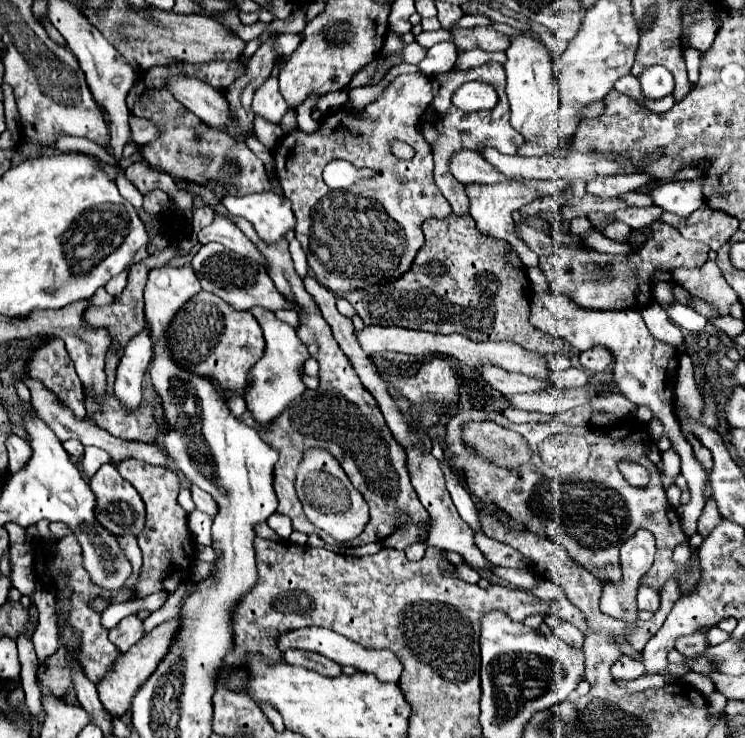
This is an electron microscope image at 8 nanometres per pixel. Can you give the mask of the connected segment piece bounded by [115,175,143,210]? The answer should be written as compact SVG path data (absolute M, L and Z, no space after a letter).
M117 175L115 183L117 189L119 189L119 193L121 193L121 197L125 197L125 199L131 203L135 209L139 210L143 204L143 195L137 191L137 187L131 185L131 183L127 181L125 175Z

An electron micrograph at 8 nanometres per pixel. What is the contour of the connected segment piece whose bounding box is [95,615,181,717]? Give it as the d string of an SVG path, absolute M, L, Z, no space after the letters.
M181 615L171 619L171 621L165 621L161 625L157 625L149 635L145 635L139 643L135 643L127 653L119 655L119 659L115 659L115 663L111 665L111 669L103 675L103 679L95 685L97 687L97 695L99 695L99 701L103 703L103 709L109 713L109 715L115 715L115 717L121 717L127 709L129 709L129 703L131 699L135 697L135 693L139 691L139 687L153 675L153 671L157 669L157 665L165 659L165 655L169 653L177 633L181 629Z

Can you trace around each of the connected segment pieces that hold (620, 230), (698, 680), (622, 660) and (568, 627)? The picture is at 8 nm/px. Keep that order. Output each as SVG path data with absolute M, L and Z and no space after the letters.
M611 221L611 223L605 225L605 229L603 229L603 235L605 235L605 237L609 237L609 239L613 239L613 241L621 241L621 243L627 243L629 233L631 233L631 227L624 223L619 223L619 221Z
M687 673L687 675L683 675L683 681L685 681L685 683L691 683L691 685L693 685L697 691L701 691L705 697L709 697L709 695L715 691L713 681L711 681L709 677L703 677L703 675Z
M621 655L613 665L611 665L611 673L615 679L625 679L625 681L631 681L631 679L637 679L645 673L645 667L641 661L635 661L627 655Z
M547 615L547 617L545 617L545 623L551 627L551 631L553 631L557 637L561 637L563 641L567 641L569 645L573 645L573 647L583 647L583 633L581 633L575 625L571 625L569 621L563 621L563 619L559 619L559 617Z

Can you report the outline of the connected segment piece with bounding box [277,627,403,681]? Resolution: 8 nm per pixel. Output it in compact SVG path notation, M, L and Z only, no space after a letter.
M311 627L311 629L299 629L299 631L291 631L289 635L283 635L279 637L279 649L281 651L287 651L287 649L305 649L305 651L317 651L329 659L333 659L335 663L339 665L351 665L359 671L367 671L367 673L373 673L377 675L379 679L383 681L397 681L401 677L401 671L403 671L403 665L399 661L399 657L389 651L389 649L365 649L361 647L359 643L343 637L343 635L337 635L335 631L331 629L319 629L319 627Z

